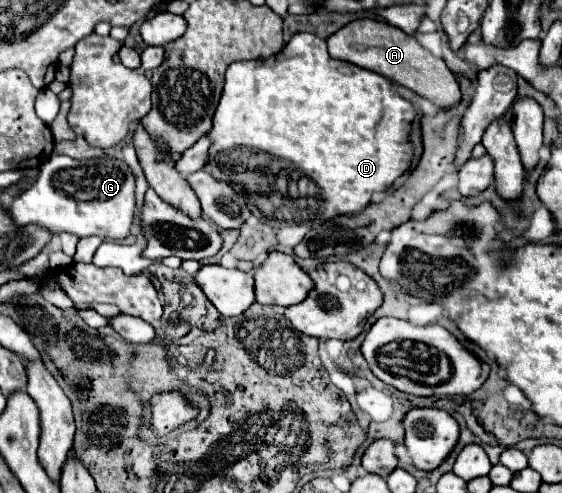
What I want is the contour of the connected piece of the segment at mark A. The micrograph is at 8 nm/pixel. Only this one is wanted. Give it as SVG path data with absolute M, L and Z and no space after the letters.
M367 18L353 20L347 26L343 26L341 30L337 30L327 40L327 44L329 44L329 54L333 58L351 62L351 64L371 70L371 72L377 72L377 74L389 78L391 82L401 84L401 86L409 88L411 92L431 100L441 110L449 110L461 102L459 82L451 74L451 70L445 66L443 58L433 56L429 50L425 50L415 40L415 36L407 36L403 30L399 30L387 22L367 20Z

